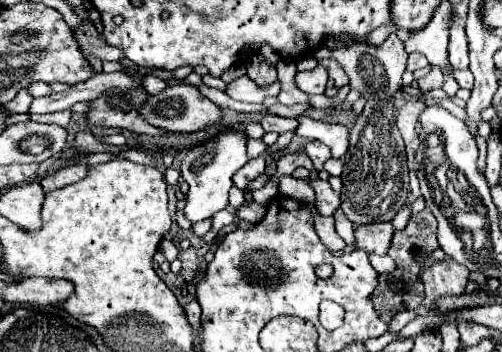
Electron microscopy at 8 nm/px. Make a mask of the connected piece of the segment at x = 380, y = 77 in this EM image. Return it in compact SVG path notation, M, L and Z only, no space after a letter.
M391 34L381 46L353 44L351 50L330 50L321 47L314 58L337 60L345 74L349 76L351 90L357 90L365 98L365 108L355 120L349 138L349 150L343 156L343 190L341 190L341 210L355 224L375 224L391 222L393 216L405 206L409 192L409 172L401 132L393 118L393 100L401 90L401 76L407 64L407 52L397 34Z

